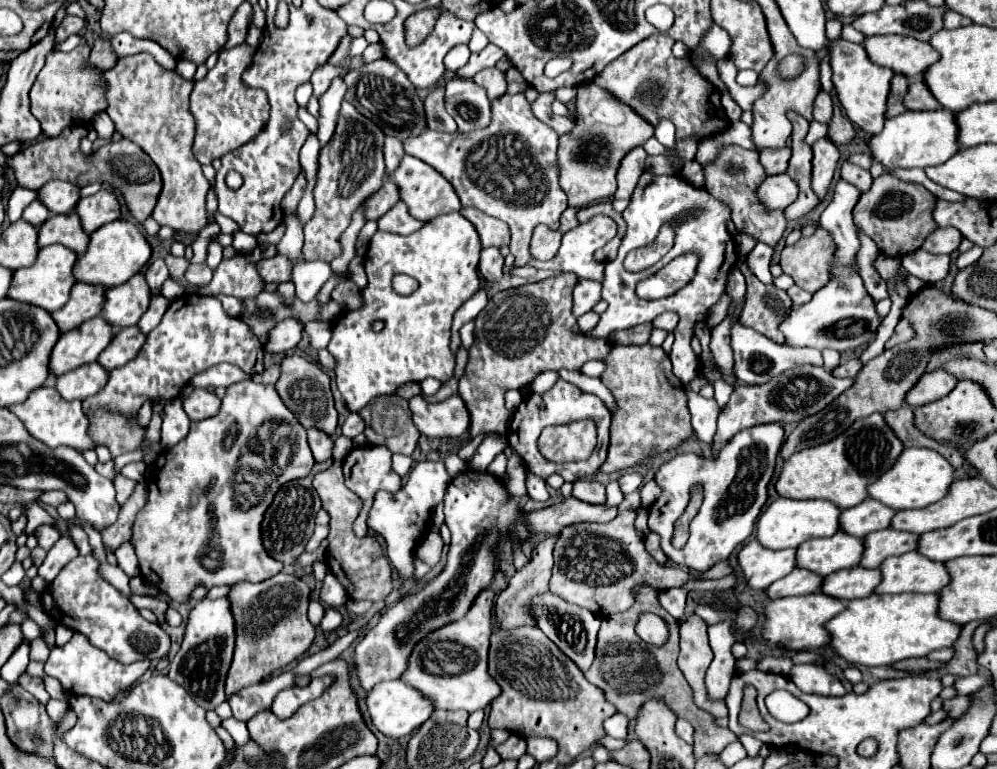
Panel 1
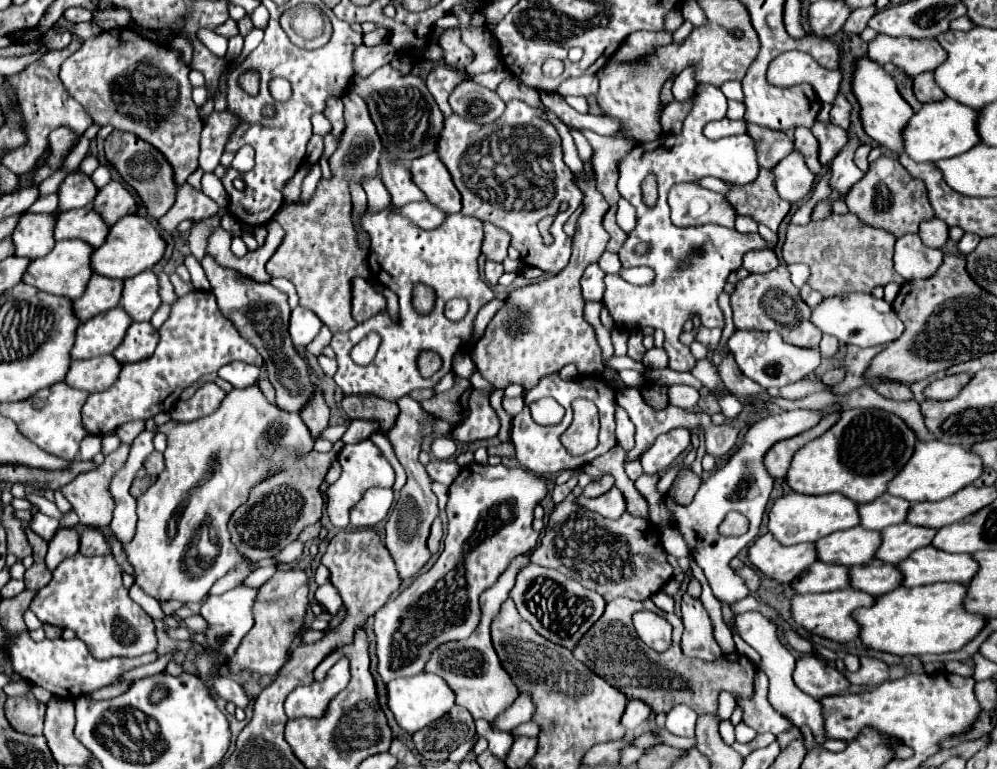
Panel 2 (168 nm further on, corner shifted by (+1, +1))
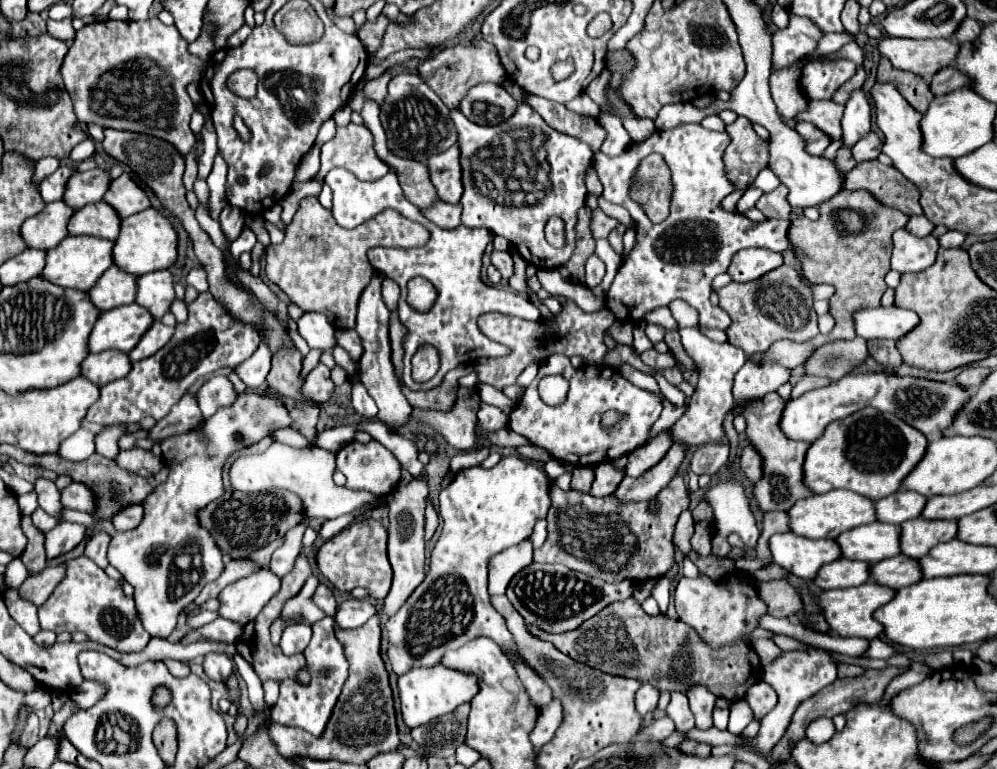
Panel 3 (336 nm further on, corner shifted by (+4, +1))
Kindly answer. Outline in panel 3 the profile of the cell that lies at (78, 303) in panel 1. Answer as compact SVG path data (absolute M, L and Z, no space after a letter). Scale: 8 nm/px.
M112 266L88 294L100 310L132 304L136 300L136 276Z

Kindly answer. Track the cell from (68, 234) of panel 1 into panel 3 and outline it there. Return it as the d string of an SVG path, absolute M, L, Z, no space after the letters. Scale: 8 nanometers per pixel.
M100 200L78 210L72 216L68 230L70 234L88 234L106 240L116 240L120 234L120 222L122 220L118 212L110 204Z

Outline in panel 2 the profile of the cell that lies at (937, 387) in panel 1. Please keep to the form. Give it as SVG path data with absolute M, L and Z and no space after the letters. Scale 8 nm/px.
M953 374L953 376L945 376L945 378L939 378L935 382L931 382L923 392L925 392L925 398L931 398L931 400L951 400L959 394L959 390L967 384L971 376L969 374Z

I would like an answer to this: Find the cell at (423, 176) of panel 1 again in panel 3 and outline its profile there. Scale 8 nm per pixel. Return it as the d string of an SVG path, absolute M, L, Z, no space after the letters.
M454 144L442 154L436 154L428 160L432 184L438 190L440 200L458 204L462 196L462 166L460 166L460 148Z

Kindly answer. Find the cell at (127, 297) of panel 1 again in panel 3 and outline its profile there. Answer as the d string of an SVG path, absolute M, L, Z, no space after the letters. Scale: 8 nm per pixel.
M158 270L138 278L138 296L136 304L150 308L152 316L160 320L174 302L174 280L170 270Z

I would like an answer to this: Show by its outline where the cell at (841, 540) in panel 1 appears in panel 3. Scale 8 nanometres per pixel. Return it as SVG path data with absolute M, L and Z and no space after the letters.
M872 522L844 532L836 542L844 552L844 558L876 564L878 560L900 554L900 526Z

